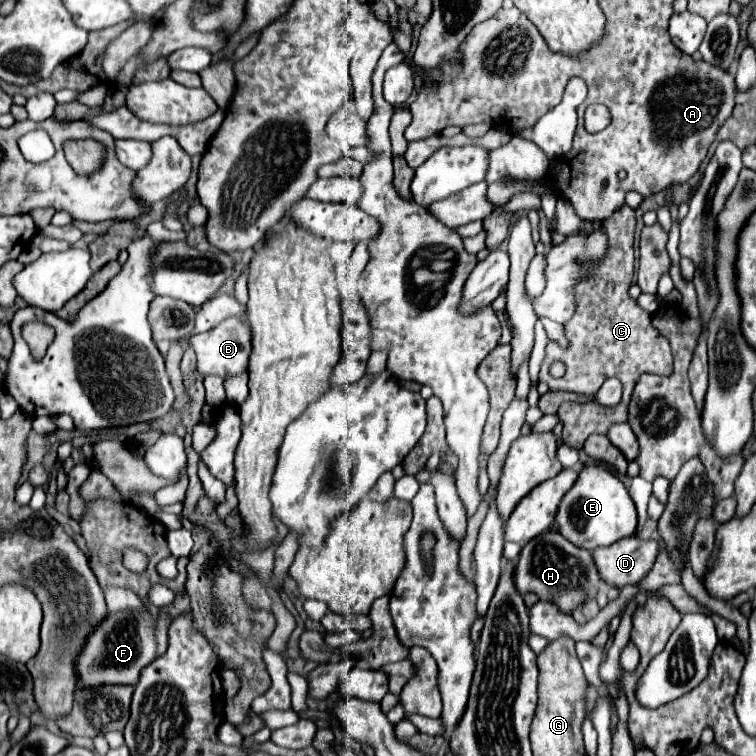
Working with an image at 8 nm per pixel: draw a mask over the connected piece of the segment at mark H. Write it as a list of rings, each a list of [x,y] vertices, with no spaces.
[[[547,530],[523,546],[515,570],[515,586],[521,594],[533,592],[543,600],[557,604],[565,614],[573,614],[573,608],[577,608],[581,600],[589,600],[589,596],[595,598],[601,584],[603,580],[593,564],[591,552],[571,544],[557,530]]]

